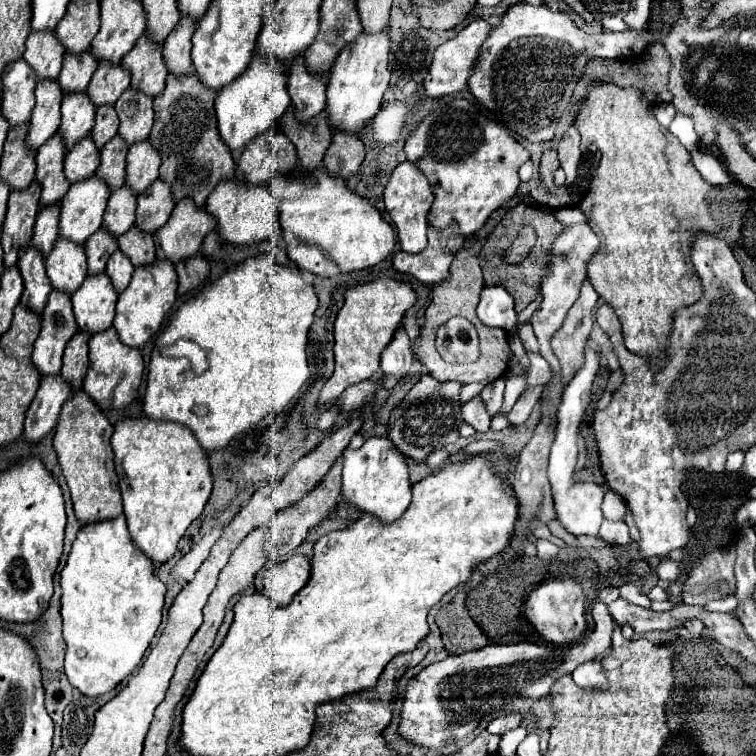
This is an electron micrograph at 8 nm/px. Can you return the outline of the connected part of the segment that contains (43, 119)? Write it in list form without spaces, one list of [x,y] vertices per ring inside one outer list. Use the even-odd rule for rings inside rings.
[[[39,82],[37,90],[37,104],[33,108],[33,116],[29,120],[29,134],[27,134],[27,146],[37,150],[47,138],[51,138],[57,132],[57,126],[61,124],[61,86],[57,82]]]

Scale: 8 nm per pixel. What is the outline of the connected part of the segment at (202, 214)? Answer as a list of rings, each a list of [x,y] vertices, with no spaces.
[[[177,202],[169,222],[153,234],[157,258],[179,262],[199,252],[203,238],[217,226],[215,218],[205,210],[197,210],[193,202]]]

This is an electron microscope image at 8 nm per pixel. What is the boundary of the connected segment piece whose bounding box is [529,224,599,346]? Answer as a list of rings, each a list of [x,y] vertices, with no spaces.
[[[587,224],[567,226],[561,232],[561,236],[555,240],[555,246],[551,250],[551,266],[547,268],[547,276],[543,278],[543,284],[541,284],[543,300],[529,320],[535,330],[535,336],[539,340],[539,346],[549,344],[551,336],[561,328],[567,310],[579,298],[581,284],[587,278],[587,264],[593,258],[593,254],[597,254],[597,250],[599,250],[599,238]]]

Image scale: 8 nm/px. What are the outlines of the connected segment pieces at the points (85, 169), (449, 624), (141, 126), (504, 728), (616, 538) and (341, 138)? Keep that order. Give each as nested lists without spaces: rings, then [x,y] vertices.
[[[87,134],[85,138],[81,138],[77,146],[73,146],[73,150],[67,152],[65,176],[73,184],[77,180],[89,178],[91,172],[97,170],[97,166],[99,166],[99,150],[97,146],[93,146],[93,138],[89,138]]]
[[[457,592],[457,596],[435,614],[435,622],[441,630],[441,640],[449,654],[463,654],[489,644],[489,638],[469,618],[465,596],[465,592]]]
[[[133,88],[125,90],[125,94],[121,94],[121,98],[115,102],[115,110],[121,120],[119,134],[125,138],[129,146],[149,136],[153,126],[151,102],[153,102],[151,96],[141,94]]]
[[[509,714],[509,716],[503,716],[503,718],[495,718],[493,720],[493,724],[491,724],[491,728],[487,728],[491,734],[497,734],[497,736],[501,736],[503,732],[509,732],[511,728],[515,728],[515,726],[519,726],[519,722],[521,722],[521,714]]]
[[[605,520],[599,532],[609,544],[629,544],[631,536],[629,536],[629,526],[621,520],[621,522],[609,522]]]
[[[333,134],[329,150],[323,158],[323,166],[335,176],[349,178],[357,174],[363,158],[365,150],[359,136],[353,138],[353,134]]]

